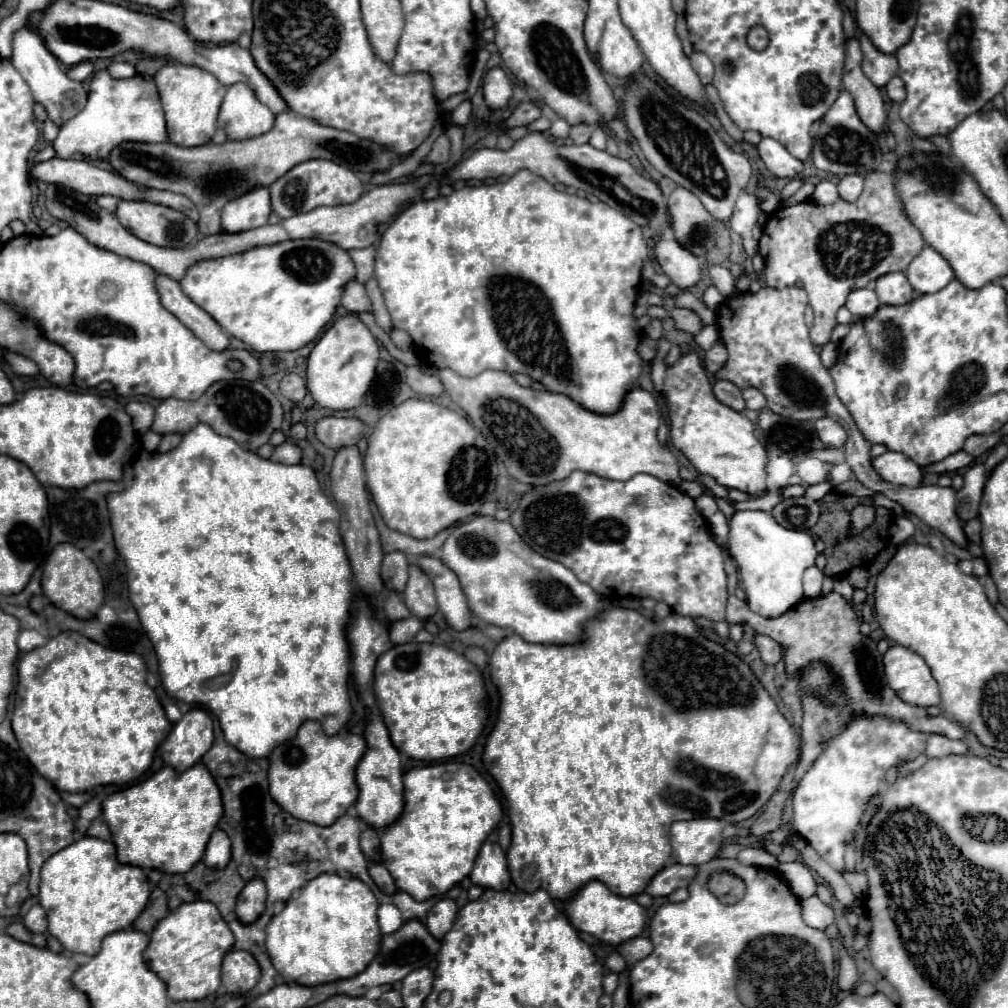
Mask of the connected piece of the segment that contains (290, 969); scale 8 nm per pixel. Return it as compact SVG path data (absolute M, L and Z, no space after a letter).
M323 873L311 879L298 894L292 894L289 901L285 903L285 909L279 915L275 915L265 929L267 933L265 945L273 961L273 967L281 977L307 987L355 977L369 965L369 961L373 961L381 945L377 909L379 909L379 903L373 891L361 879L341 877L337 873Z

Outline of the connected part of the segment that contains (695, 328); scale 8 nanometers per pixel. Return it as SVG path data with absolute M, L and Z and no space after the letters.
M673 309L671 315L675 319L677 329L683 329L683 331L687 331L691 335L697 335L703 329L701 317L695 311L691 311L691 309Z

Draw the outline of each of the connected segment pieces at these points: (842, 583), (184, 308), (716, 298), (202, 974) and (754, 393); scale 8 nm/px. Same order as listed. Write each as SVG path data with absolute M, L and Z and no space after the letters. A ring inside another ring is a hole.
M835 577L835 581L833 581L833 589L835 589L839 595L843 595L847 601L851 601L853 587L851 587L851 583L849 583L845 577Z
M157 273L155 277L157 293L161 297L161 303L165 309L169 309L185 327L189 327L209 349L213 351L223 351L229 347L229 337L227 333L217 325L217 321L205 313L201 307L197 307L179 287L177 281L171 277L165 277L163 273Z
M709 287L709 289L705 291L705 295L703 295L703 303L705 303L711 311L717 311L723 301L725 301L725 297L723 297L715 287Z
M191 901L179 905L157 923L149 937L149 949L145 949L145 963L169 985L169 997L173 1001L193 1001L219 991L221 961L231 947L233 933L217 907L209 901Z
M753 387L743 389L743 399L747 403L747 409L753 409L753 411L759 411L759 409L763 409L767 405L765 395L759 389L753 389Z

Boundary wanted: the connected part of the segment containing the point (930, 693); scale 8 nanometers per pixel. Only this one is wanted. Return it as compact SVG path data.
M891 645L883 655L889 687L907 703L917 707L939 705L939 685L927 663L903 645Z

